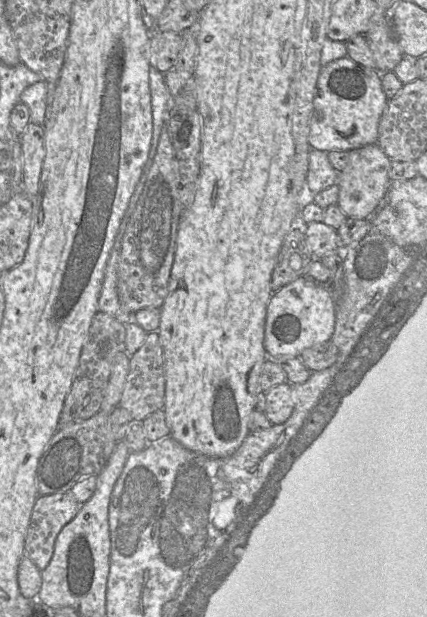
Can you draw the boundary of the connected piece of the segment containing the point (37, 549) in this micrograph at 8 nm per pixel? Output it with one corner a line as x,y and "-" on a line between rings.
70,493
38,496
25,538
25,556
40,571
44,570
53,555
56,538
62,528
79,512
82,504

